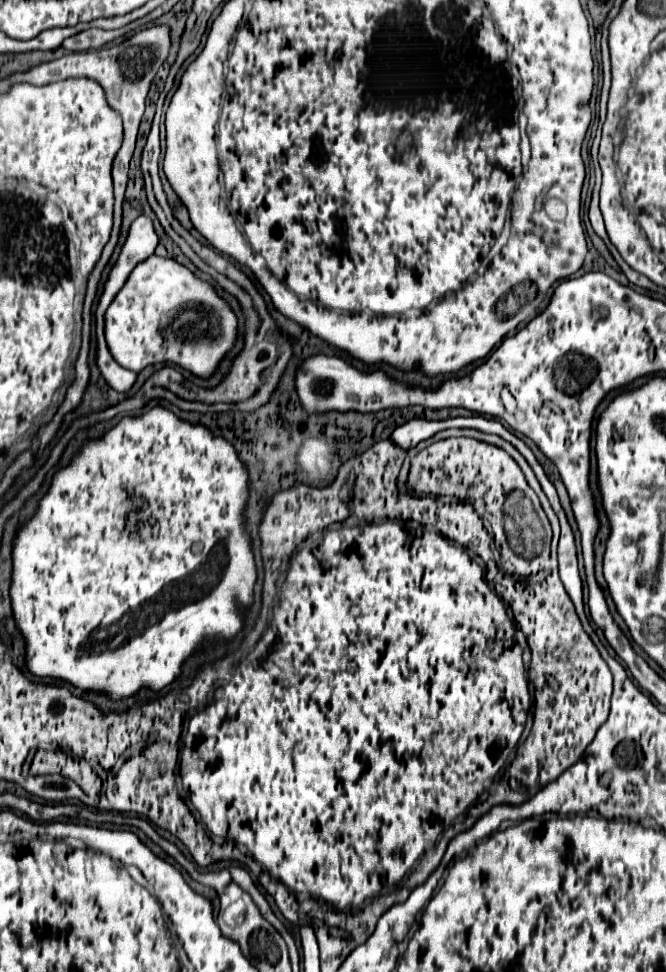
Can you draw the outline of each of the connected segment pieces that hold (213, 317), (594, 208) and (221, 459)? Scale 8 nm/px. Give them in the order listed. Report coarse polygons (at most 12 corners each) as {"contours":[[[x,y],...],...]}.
{"contours":[[[172,258],[140,262],[106,312],[132,372],[206,380],[238,318]],[[598,202],[590,204],[594,232],[610,246]],[[160,406],[14,540],[28,670],[116,702],[234,636],[232,444]]]}

